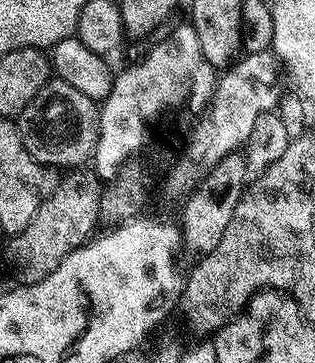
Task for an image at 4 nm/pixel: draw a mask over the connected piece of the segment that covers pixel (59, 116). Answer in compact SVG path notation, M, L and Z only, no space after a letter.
M51 78L40 94L24 106L16 123L28 154L32 154L36 162L49 164L55 170L74 170L85 165L82 163L89 161L96 150L99 111L99 105L92 98L68 86L68 82Z

